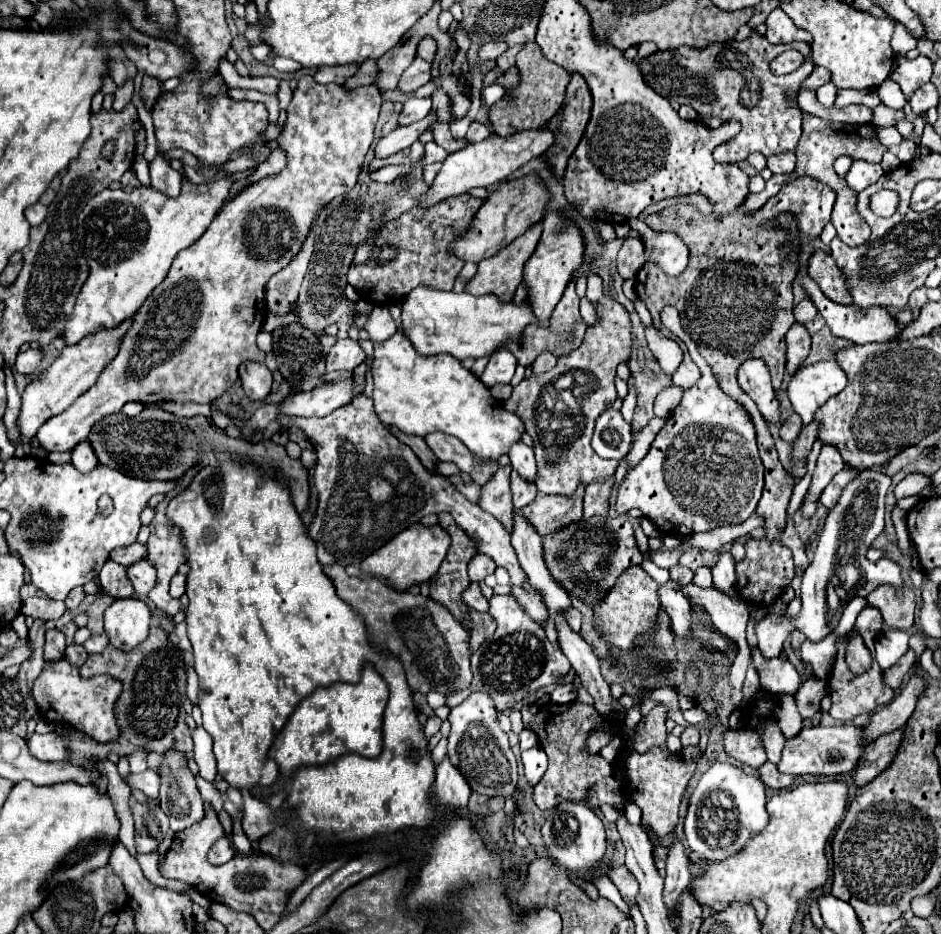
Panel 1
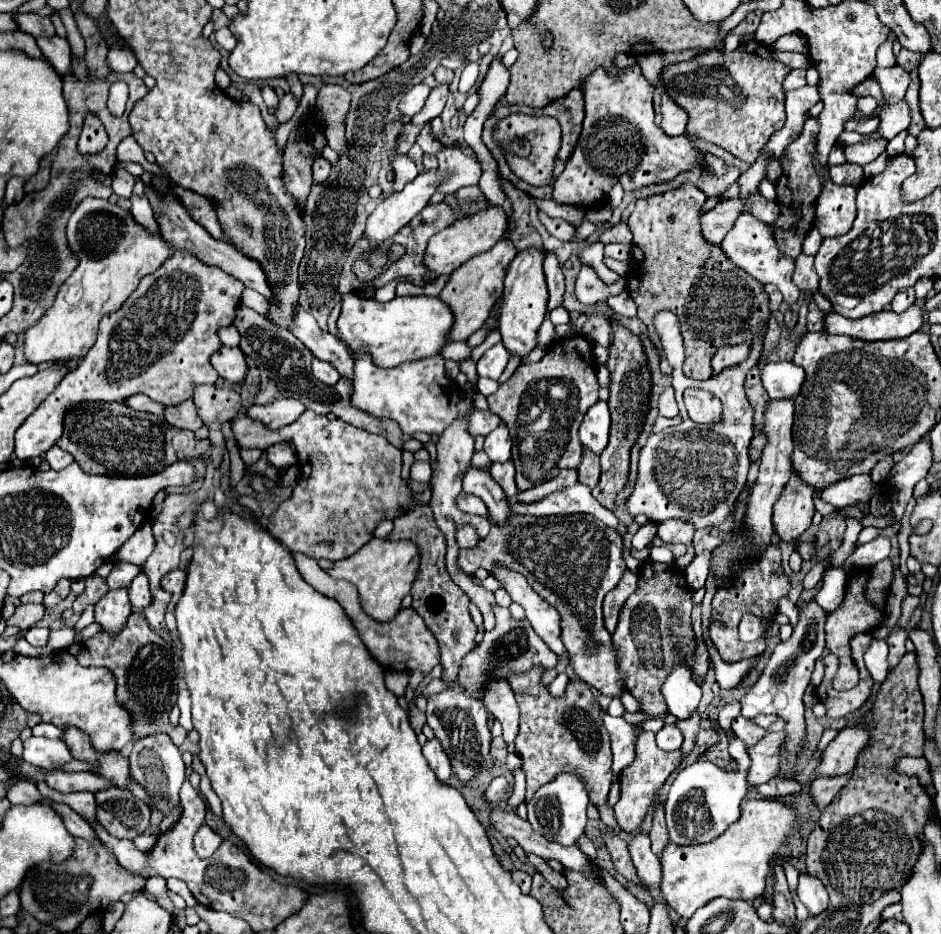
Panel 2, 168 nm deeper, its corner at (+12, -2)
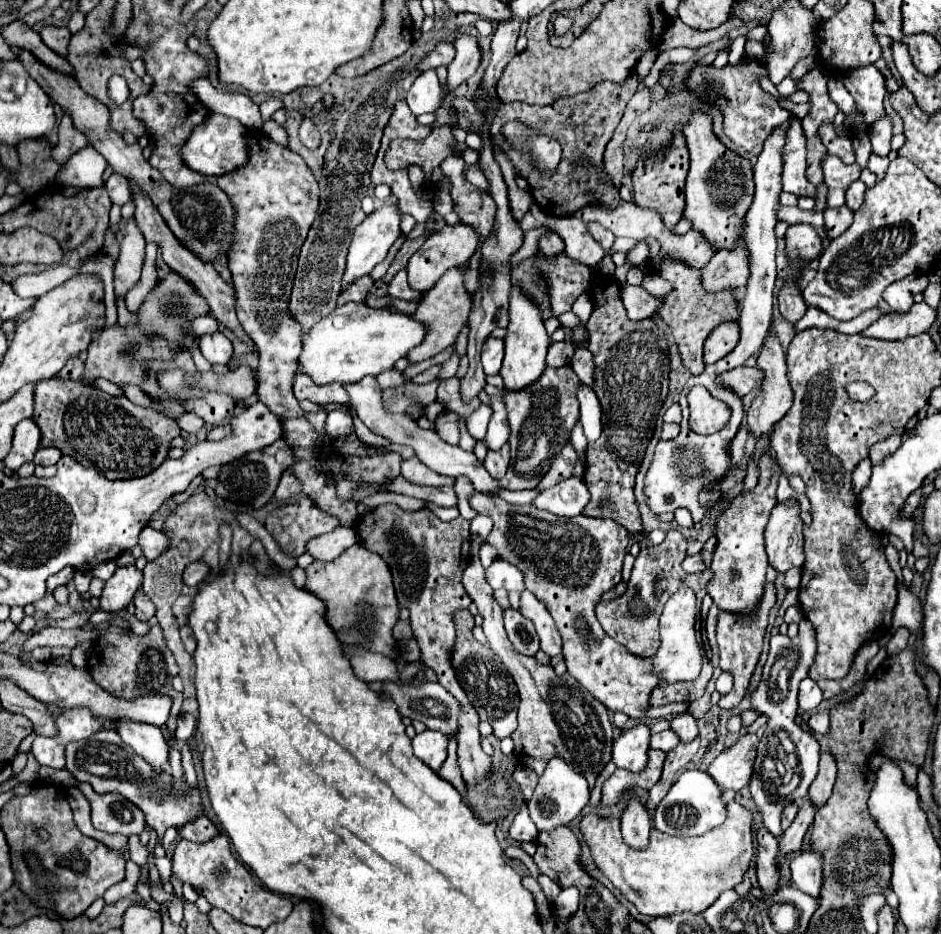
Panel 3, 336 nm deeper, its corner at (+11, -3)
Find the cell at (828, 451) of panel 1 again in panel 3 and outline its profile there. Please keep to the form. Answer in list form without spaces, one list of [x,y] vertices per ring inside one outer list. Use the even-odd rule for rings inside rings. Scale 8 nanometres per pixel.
[[[797,500],[779,502],[769,518],[765,530],[765,546],[769,564],[777,572],[785,572],[793,566],[805,564],[805,538],[803,538],[803,520]]]

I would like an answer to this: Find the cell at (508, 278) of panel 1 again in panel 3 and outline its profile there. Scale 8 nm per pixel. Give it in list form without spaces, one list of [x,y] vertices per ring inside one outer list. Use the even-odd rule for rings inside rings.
[[[457,266],[445,272],[445,276],[441,276],[441,280],[429,290],[425,292],[417,312],[413,314],[415,318],[421,318],[421,322],[425,322],[429,326],[429,334],[425,336],[425,342],[421,342],[421,346],[413,348],[407,358],[411,362],[421,362],[427,360],[435,354],[439,354],[441,350],[445,350],[447,346],[453,346],[459,332],[467,326],[469,322],[469,314],[471,314],[471,306],[473,306],[473,296],[467,292],[467,288],[463,286],[467,274],[467,266]]]

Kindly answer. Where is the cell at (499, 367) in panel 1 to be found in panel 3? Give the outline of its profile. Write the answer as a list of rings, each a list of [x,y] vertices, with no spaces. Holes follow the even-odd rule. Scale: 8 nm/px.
[[[489,338],[485,342],[485,350],[481,354],[481,362],[483,362],[485,374],[499,374],[501,362],[503,362],[503,340]]]

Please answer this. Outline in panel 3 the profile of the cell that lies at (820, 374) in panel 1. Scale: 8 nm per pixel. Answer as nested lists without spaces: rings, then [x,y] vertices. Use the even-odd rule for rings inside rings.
[[[739,366],[721,374],[721,384],[729,386],[737,396],[745,396],[755,388],[761,388],[765,372],[759,366]]]

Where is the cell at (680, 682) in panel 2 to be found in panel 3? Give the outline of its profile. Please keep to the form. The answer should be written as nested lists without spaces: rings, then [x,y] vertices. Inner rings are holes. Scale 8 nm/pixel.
[[[689,712],[677,714],[677,716],[671,720],[671,728],[679,734],[679,740],[681,740],[681,742],[693,740],[693,738],[697,736],[697,722],[695,722],[695,718],[693,718]]]

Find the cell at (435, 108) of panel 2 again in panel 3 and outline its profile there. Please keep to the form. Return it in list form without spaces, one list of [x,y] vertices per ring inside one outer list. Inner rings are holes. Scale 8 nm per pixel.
[[[459,36],[455,40],[455,50],[457,50],[457,56],[455,56],[453,64],[449,64],[447,82],[443,84],[443,94],[445,96],[451,94],[463,80],[473,76],[479,62],[481,62],[479,44],[473,36]]]

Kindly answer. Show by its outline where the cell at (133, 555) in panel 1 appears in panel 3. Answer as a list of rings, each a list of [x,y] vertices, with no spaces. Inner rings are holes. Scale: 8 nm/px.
[[[145,526],[139,534],[139,546],[143,550],[143,556],[147,560],[153,560],[157,558],[163,550],[165,550],[165,544],[167,544],[167,538],[165,534],[161,534],[159,530],[153,530],[151,526]]]

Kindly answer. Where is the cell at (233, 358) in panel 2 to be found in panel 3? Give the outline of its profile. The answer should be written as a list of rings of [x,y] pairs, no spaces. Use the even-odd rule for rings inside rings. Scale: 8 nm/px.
[[[219,332],[199,338],[199,350],[211,364],[223,364],[229,366],[233,358],[233,344]]]

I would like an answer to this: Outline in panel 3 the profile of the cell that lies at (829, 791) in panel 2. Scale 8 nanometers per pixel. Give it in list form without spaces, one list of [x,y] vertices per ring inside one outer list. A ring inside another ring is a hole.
[[[805,798],[803,804],[801,804],[801,808],[799,808],[799,814],[797,814],[795,820],[791,822],[791,826],[783,832],[783,838],[781,838],[781,842],[779,842],[781,854],[789,854],[789,852],[801,848],[803,836],[805,836],[809,824],[813,822],[815,812],[817,812],[817,808],[813,806],[813,802],[811,802],[809,798]]]

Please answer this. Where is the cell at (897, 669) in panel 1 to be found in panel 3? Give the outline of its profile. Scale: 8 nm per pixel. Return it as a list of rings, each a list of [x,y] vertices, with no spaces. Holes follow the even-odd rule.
[[[899,628],[899,630],[893,634],[893,638],[889,640],[889,644],[887,644],[887,654],[893,656],[893,654],[899,654],[901,650],[905,650],[907,640],[909,640],[909,630]]]

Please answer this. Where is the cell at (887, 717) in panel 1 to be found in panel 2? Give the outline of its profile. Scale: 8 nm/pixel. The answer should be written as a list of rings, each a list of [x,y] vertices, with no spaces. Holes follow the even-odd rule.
[[[844,727],[834,741],[830,741],[822,753],[822,761],[816,767],[820,777],[836,777],[850,773],[856,765],[858,753],[868,743],[868,731],[864,727]]]

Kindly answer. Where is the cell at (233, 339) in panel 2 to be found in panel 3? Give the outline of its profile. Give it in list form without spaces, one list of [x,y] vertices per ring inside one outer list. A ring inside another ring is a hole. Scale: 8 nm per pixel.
[[[199,316],[191,324],[191,330],[199,336],[201,334],[213,334],[213,332],[219,332],[219,322],[213,316]]]

